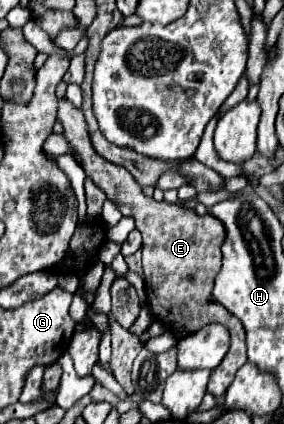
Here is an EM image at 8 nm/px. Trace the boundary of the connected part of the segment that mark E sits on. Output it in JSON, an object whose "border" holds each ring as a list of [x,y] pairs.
{"border":[[[66,98],[58,102],[58,120],[64,124],[64,136],[74,146],[74,150],[82,156],[82,168],[86,166],[86,176],[94,180],[98,188],[102,188],[110,202],[118,206],[124,216],[134,218],[136,228],[142,234],[142,266],[144,266],[144,280],[146,280],[146,296],[154,318],[160,318],[168,328],[186,326],[190,332],[202,328],[204,324],[218,322],[230,330],[232,344],[218,368],[212,370],[208,392],[216,398],[222,398],[232,384],[240,366],[246,364],[246,334],[236,316],[232,316],[220,304],[214,306],[210,302],[210,292],[214,286],[214,276],[222,266],[222,240],[226,236],[224,226],[212,214],[196,216],[194,210],[186,210],[180,204],[156,202],[154,198],[146,198],[138,182],[134,182],[132,174],[126,172],[122,166],[106,162],[92,146],[90,134],[86,130],[84,114],[74,108]]]}

